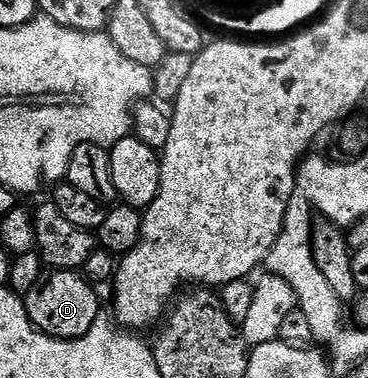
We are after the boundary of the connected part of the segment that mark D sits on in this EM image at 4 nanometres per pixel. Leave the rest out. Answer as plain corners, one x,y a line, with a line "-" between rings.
48,271
25,297
31,325
39,332
58,340
80,340
82,336
89,334
93,322
101,318
99,296
95,292
98,291
78,271

